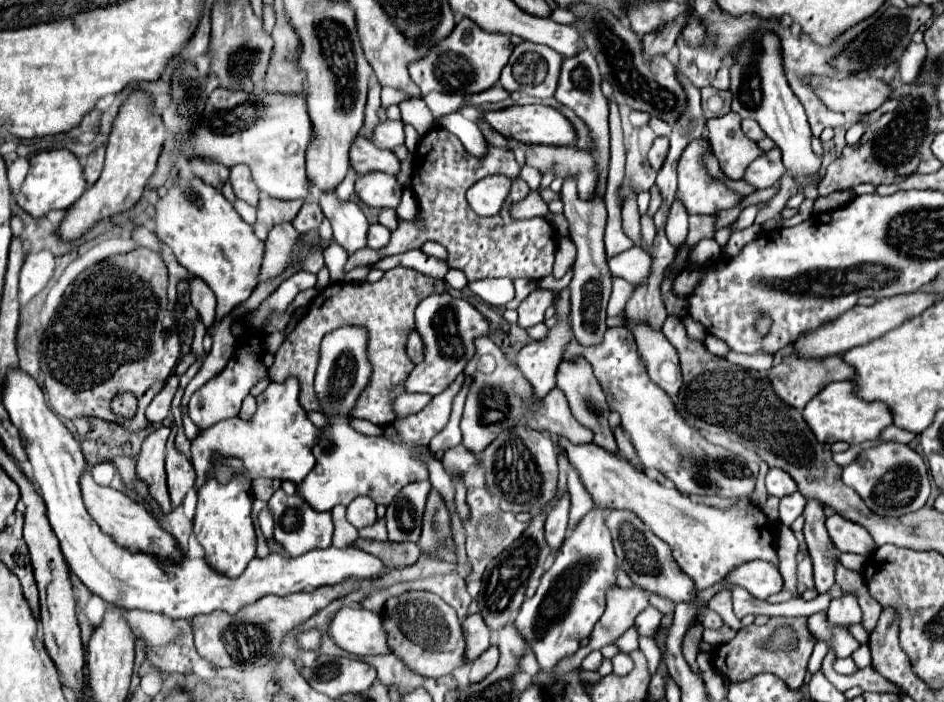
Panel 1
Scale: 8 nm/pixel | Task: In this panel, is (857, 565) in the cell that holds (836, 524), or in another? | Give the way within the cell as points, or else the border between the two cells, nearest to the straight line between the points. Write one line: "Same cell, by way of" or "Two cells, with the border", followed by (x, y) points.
Two cells, with the border (838, 554), (860, 554), (861, 556), (869, 558)

